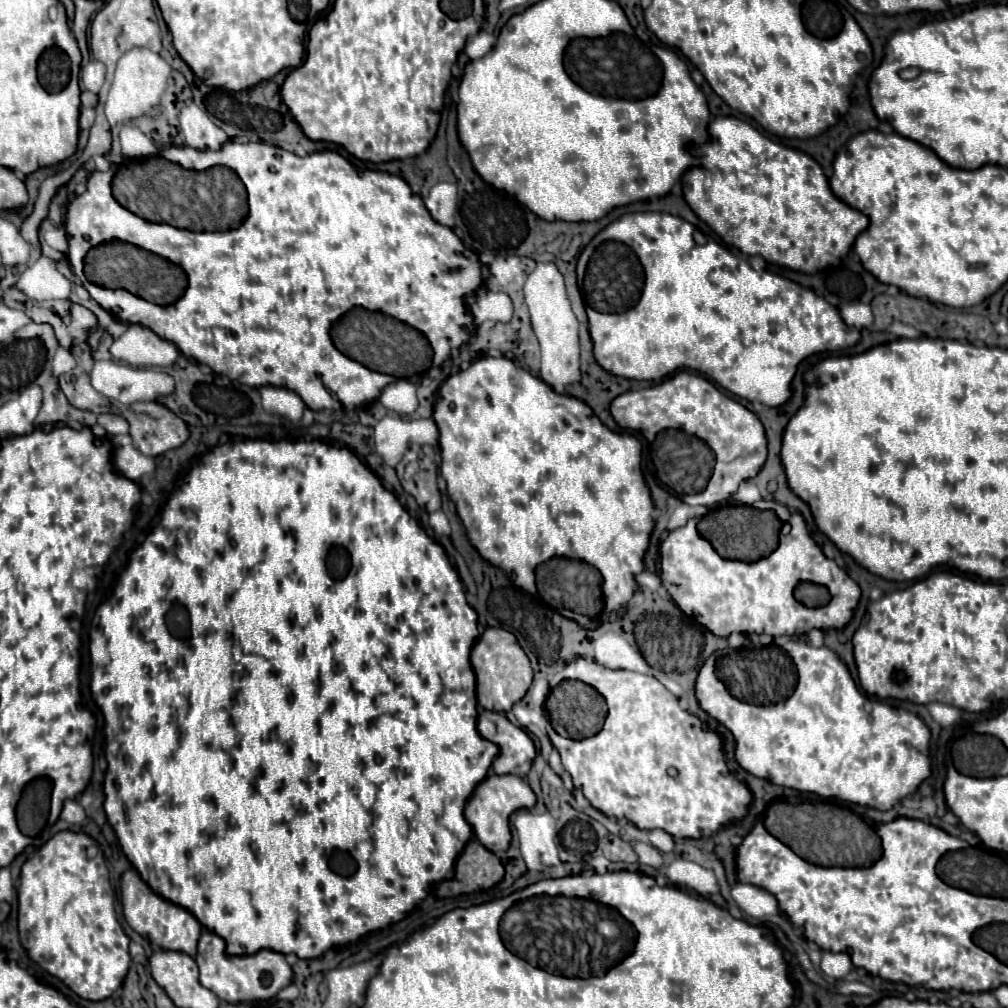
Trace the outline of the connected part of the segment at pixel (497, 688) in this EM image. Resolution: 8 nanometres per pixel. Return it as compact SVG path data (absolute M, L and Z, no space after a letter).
M494 627L486 629L476 641L470 661L476 673L478 703L488 711L500 711L500 713L510 711L512 705L526 695L532 683L530 661L522 651L522 647L516 643L516 637L506 629L494 629Z

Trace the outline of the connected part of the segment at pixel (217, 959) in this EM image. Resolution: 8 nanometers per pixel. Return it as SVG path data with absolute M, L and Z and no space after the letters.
M204 929L198 941L198 953L196 953L196 963L200 969L200 983L216 993L222 1001L228 1003L238 1003L238 1001L250 1001L250 1003L260 1003L272 999L282 987L286 987L292 981L292 969L286 963L282 953L270 951L270 949L260 949L254 955L244 955L244 957L230 957L226 953L224 939L218 937L216 933Z

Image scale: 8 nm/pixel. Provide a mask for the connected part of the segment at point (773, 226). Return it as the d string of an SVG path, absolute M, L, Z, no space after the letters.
M716 117L708 127L708 135L708 143L694 143L688 147L688 153L698 159L698 165L682 175L682 191L690 209L708 223L726 245L734 245L746 255L760 255L768 263L792 271L814 273L840 263L840 257L850 251L856 235L868 227L868 217L864 213L836 199L822 167L810 155L774 143L736 117Z

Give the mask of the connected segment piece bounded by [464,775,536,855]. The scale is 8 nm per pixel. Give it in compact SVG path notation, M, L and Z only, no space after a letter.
M490 775L486 777L472 793L472 797L468 799L466 807L464 807L464 817L466 821L472 825L474 835L478 837L478 841L492 853L502 855L508 845L510 845L510 827L508 827L508 817L520 809L526 807L530 809L532 805L536 805L536 795L532 793L532 789L526 785L526 781L522 777L516 775Z

